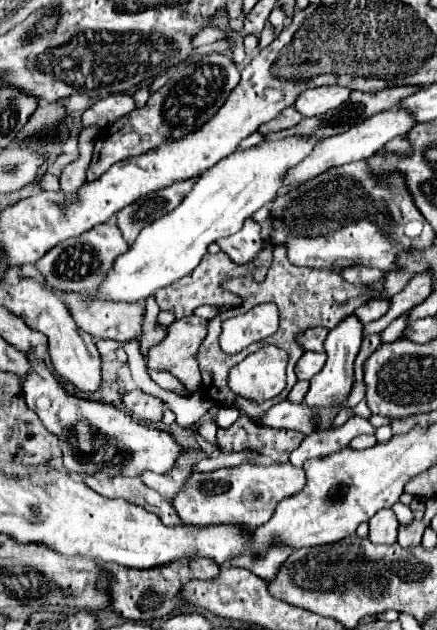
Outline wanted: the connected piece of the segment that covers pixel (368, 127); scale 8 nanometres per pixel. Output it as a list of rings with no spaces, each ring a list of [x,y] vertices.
[[[390,109],[390,111],[384,111],[384,113],[376,113],[376,115],[368,117],[366,121],[362,121],[360,125],[354,125],[346,133],[328,137],[320,145],[316,145],[316,149],[304,161],[300,161],[296,167],[292,167],[288,171],[288,175],[284,177],[284,185],[304,183],[304,181],[332,169],[332,167],[338,167],[338,165],[344,165],[344,163],[350,163],[350,161],[368,159],[368,157],[380,153],[388,145],[388,141],[406,135],[414,127],[416,127],[416,119],[412,117],[412,113],[408,113],[404,109]]]

